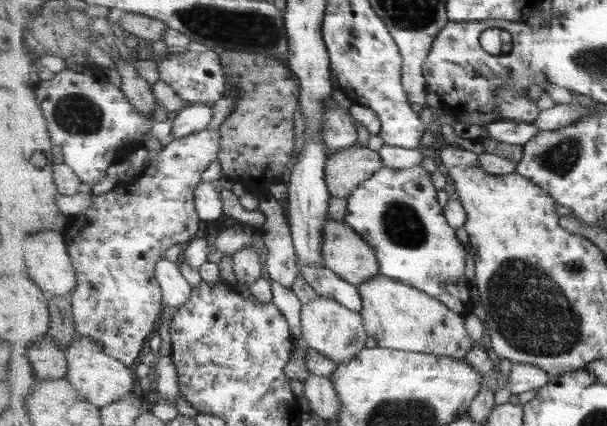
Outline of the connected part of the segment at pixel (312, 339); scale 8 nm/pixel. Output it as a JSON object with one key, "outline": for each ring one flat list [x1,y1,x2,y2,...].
{"outline":[[317,296,317,298,303,304,301,320,302,341,310,348,323,354,323,356,331,358,338,365,351,362,365,348,365,342,369,340,362,314,349,310,349,307,343,306,340,302,335,302,333,298]]}

